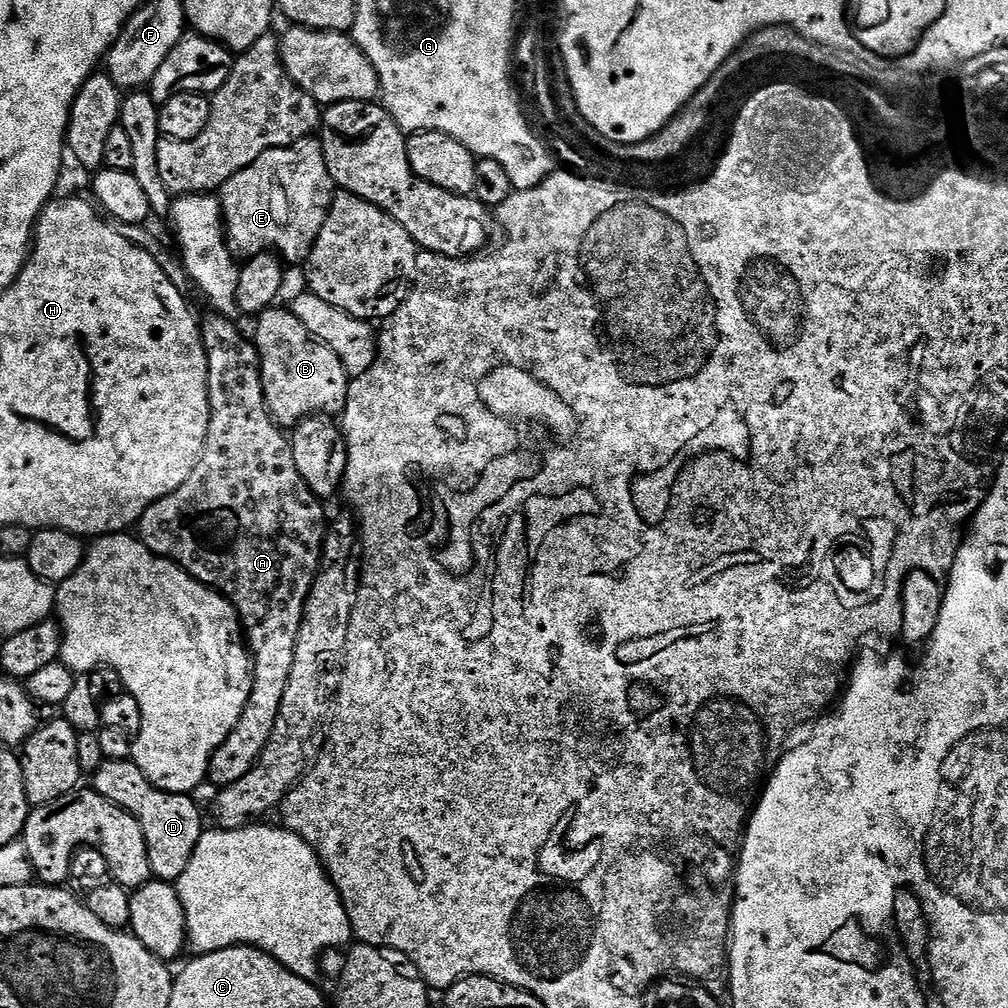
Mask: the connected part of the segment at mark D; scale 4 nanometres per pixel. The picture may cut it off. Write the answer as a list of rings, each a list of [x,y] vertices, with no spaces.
[[[130,758],[105,759],[96,775],[91,777],[90,784],[98,794],[102,794],[102,798],[126,810],[135,818],[138,826],[142,826],[142,834],[146,834],[153,877],[165,882],[180,880],[186,866],[190,866],[190,858],[198,846],[200,835],[206,831],[206,824],[200,817],[200,808],[192,801],[193,797],[174,794],[154,786]]]

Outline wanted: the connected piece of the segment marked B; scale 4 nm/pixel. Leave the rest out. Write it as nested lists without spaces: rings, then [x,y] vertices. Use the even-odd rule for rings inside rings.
[[[273,306],[259,313],[254,343],[260,355],[264,397],[276,423],[291,430],[311,416],[335,417],[348,401],[350,377],[338,354],[316,340],[287,307]]]

